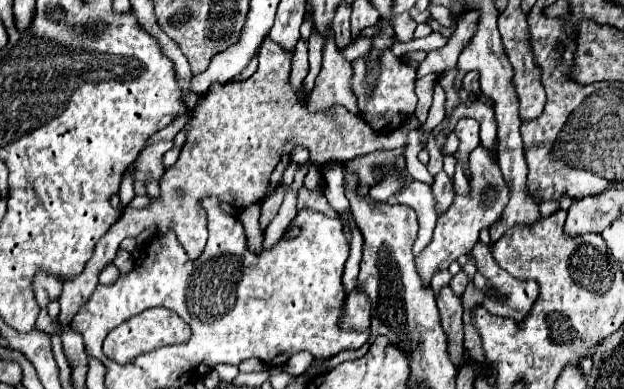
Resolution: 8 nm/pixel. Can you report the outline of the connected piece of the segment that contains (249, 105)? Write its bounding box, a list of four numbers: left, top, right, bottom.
[59,38,417,326]

